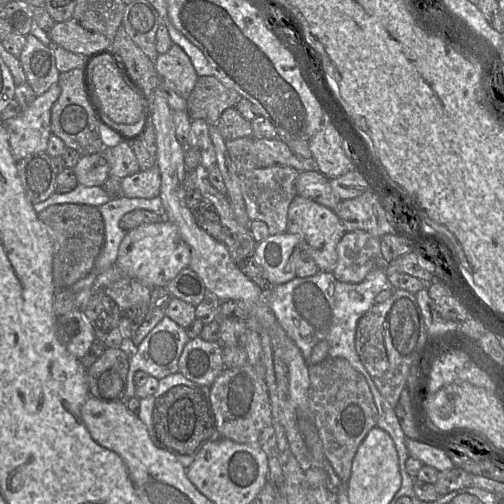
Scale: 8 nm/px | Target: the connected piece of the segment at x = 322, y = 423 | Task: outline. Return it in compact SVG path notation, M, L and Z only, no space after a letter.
M327 357L318 364L309 365L308 372L310 379L308 403L323 444L325 458L341 482L346 485L351 476L352 462L358 447L377 424L378 411L373 395L365 377L344 358Z

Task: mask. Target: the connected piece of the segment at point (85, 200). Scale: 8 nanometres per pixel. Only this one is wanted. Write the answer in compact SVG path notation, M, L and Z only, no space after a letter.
M78 184L72 191L67 193L54 192L46 200L34 204L35 211L39 214L42 210L53 204L74 203L87 204L98 207L110 200L109 195L102 186L87 187Z

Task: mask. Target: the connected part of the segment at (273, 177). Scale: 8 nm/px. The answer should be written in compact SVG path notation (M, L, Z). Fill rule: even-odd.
M287 165L259 167L239 173L240 189L250 220L267 224L270 235L287 232L288 209L296 194L296 180L300 172Z

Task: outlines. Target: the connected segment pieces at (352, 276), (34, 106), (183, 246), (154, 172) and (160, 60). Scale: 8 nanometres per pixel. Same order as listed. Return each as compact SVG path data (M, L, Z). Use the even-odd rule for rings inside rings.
M366 231L346 232L337 245L338 261L333 271L337 280L360 283L381 263L381 244Z
M55 83L42 95L36 96L32 104L19 116L4 121L11 151L16 162L32 153L46 152L49 137L52 134L51 109L60 93L61 88L58 83Z
M164 218L159 222L141 224L128 231L119 246L115 264L126 275L152 289L165 286L182 269L189 266L190 260L190 248L183 240L178 227Z
M155 165L121 180L123 196L127 198L155 198L160 194L161 177Z
M172 44L168 52L157 56L154 64L160 78L171 82L173 89L187 99L196 84L198 75L183 49Z

